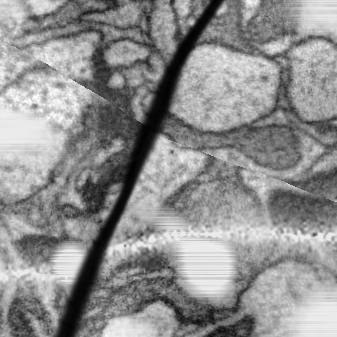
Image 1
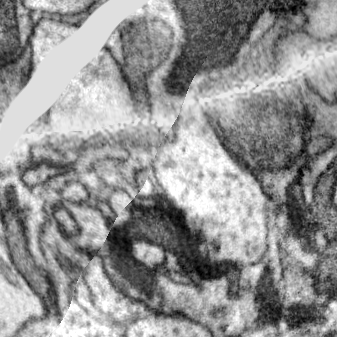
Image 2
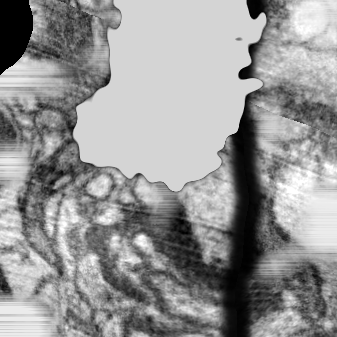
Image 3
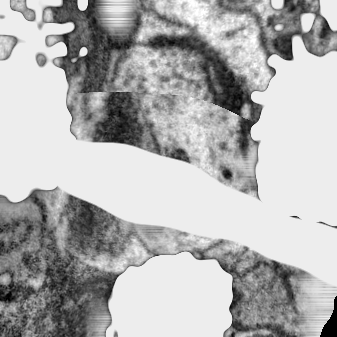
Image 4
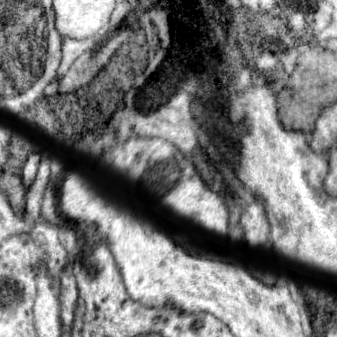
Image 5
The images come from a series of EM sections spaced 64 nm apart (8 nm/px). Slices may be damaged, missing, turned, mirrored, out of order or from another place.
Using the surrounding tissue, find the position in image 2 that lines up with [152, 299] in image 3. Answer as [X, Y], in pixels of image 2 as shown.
[157, 302]

